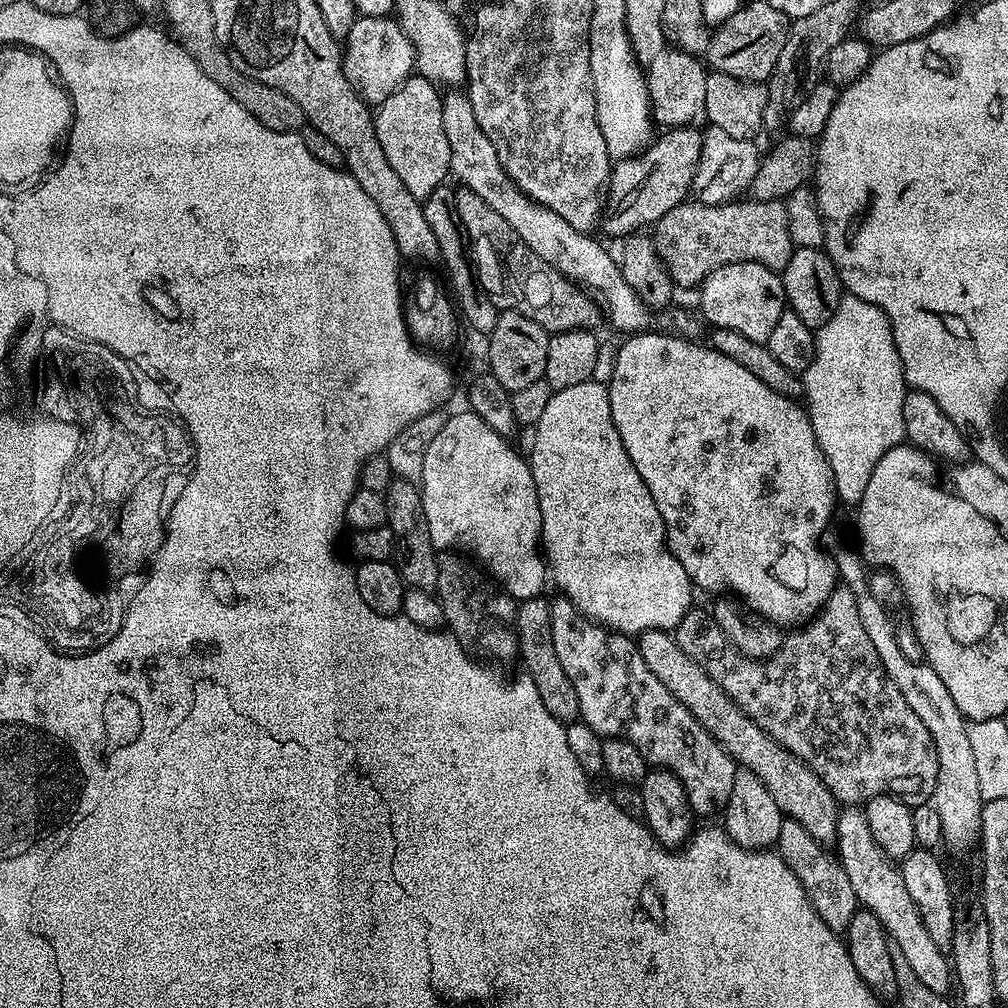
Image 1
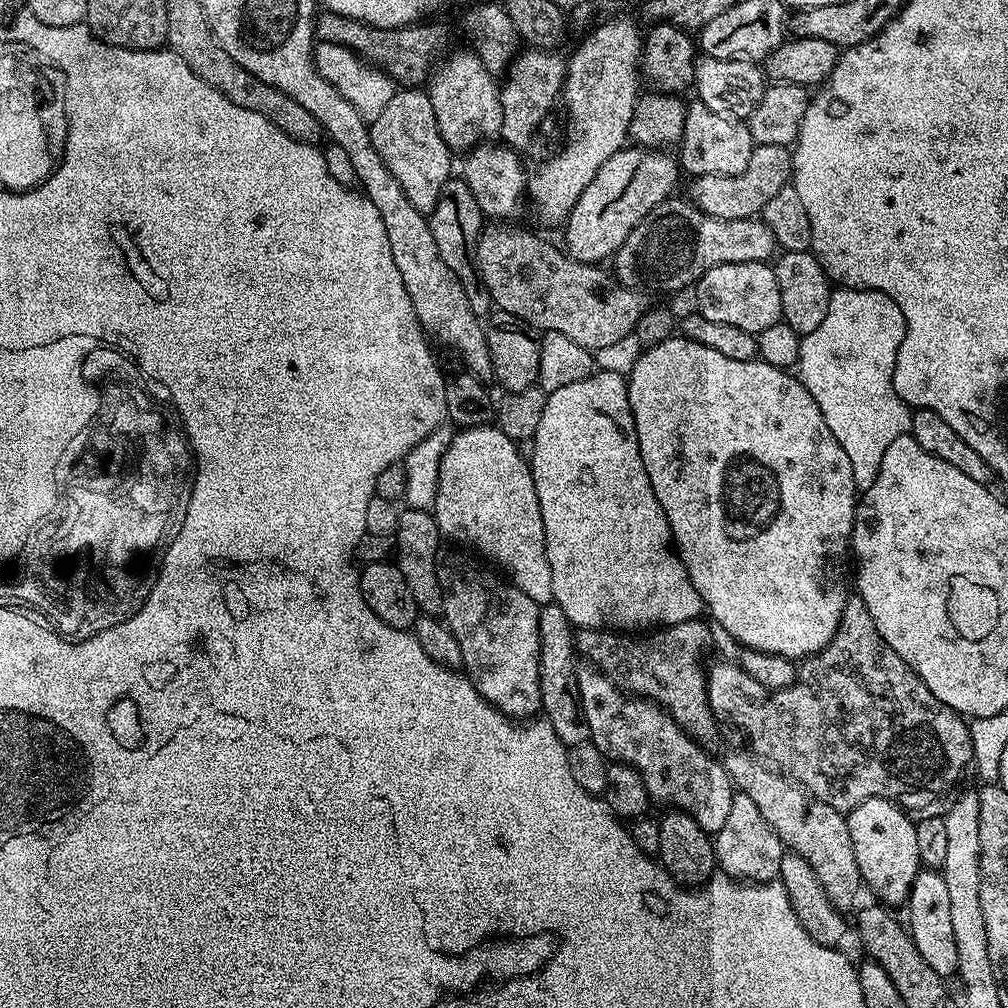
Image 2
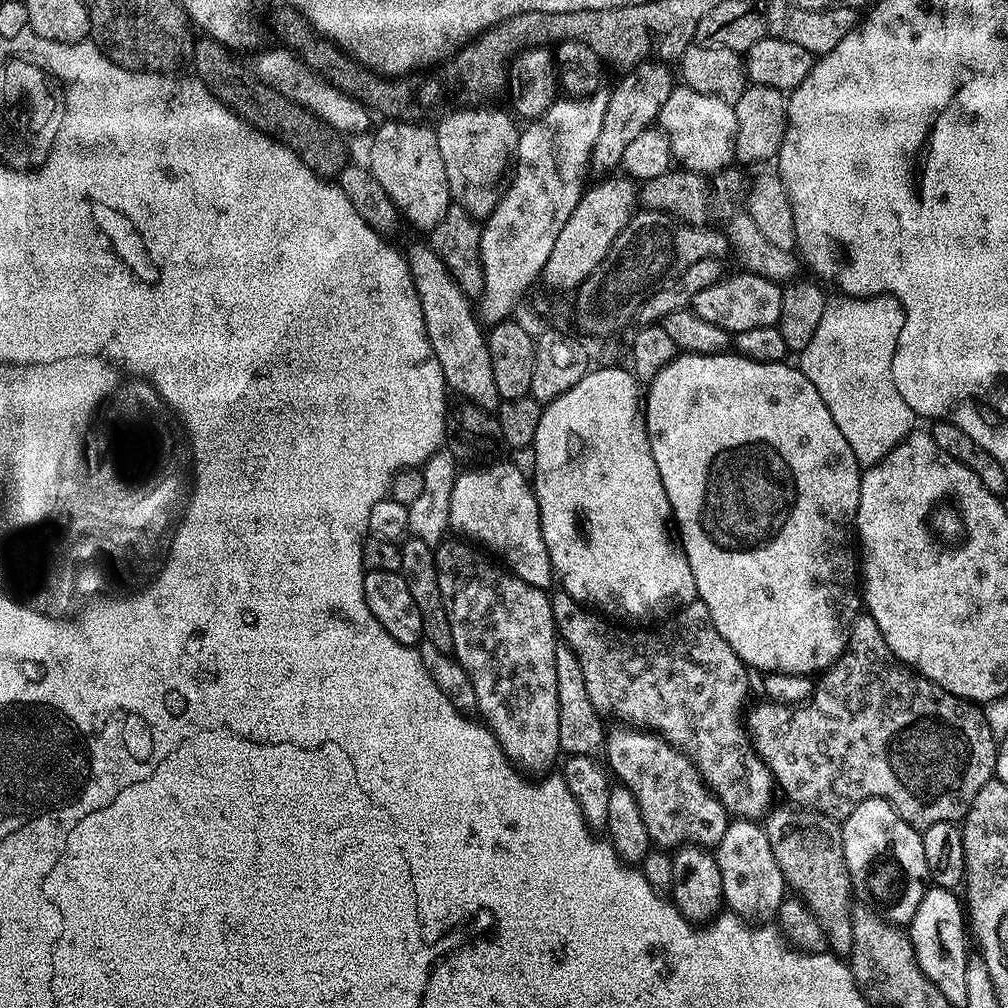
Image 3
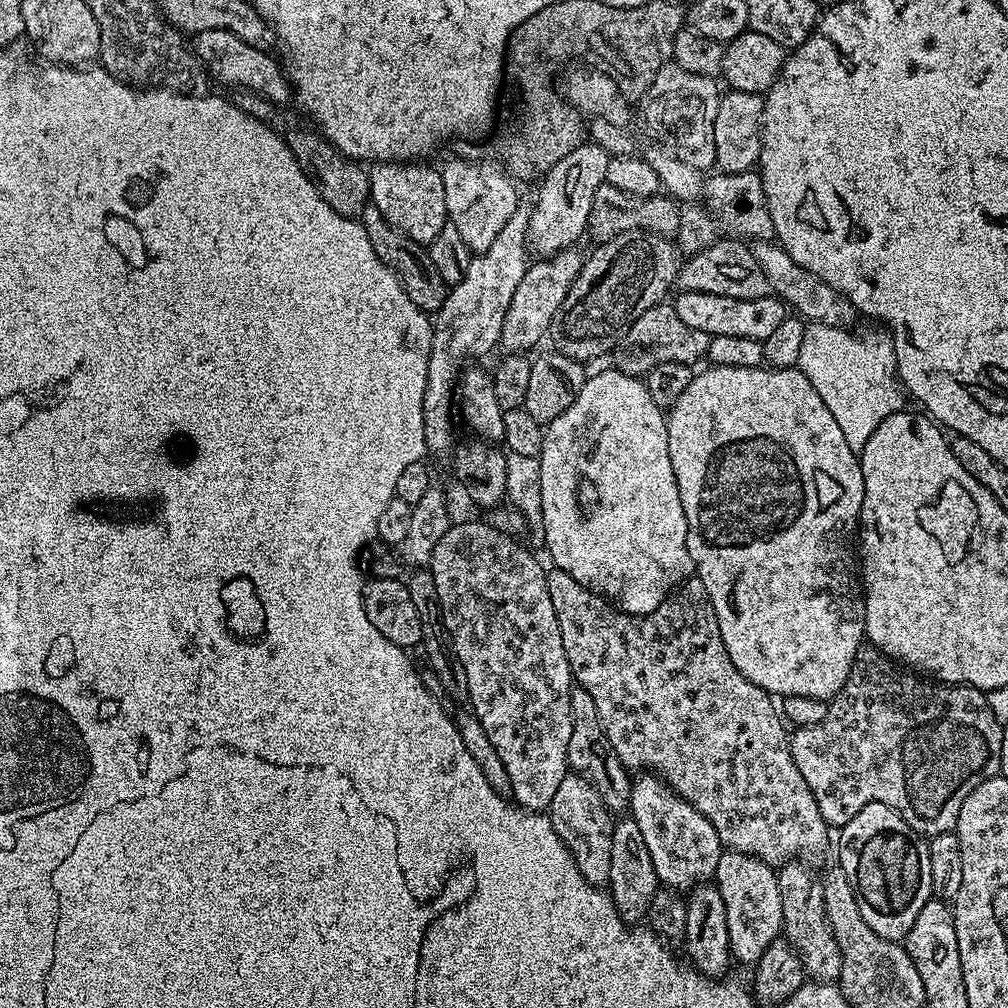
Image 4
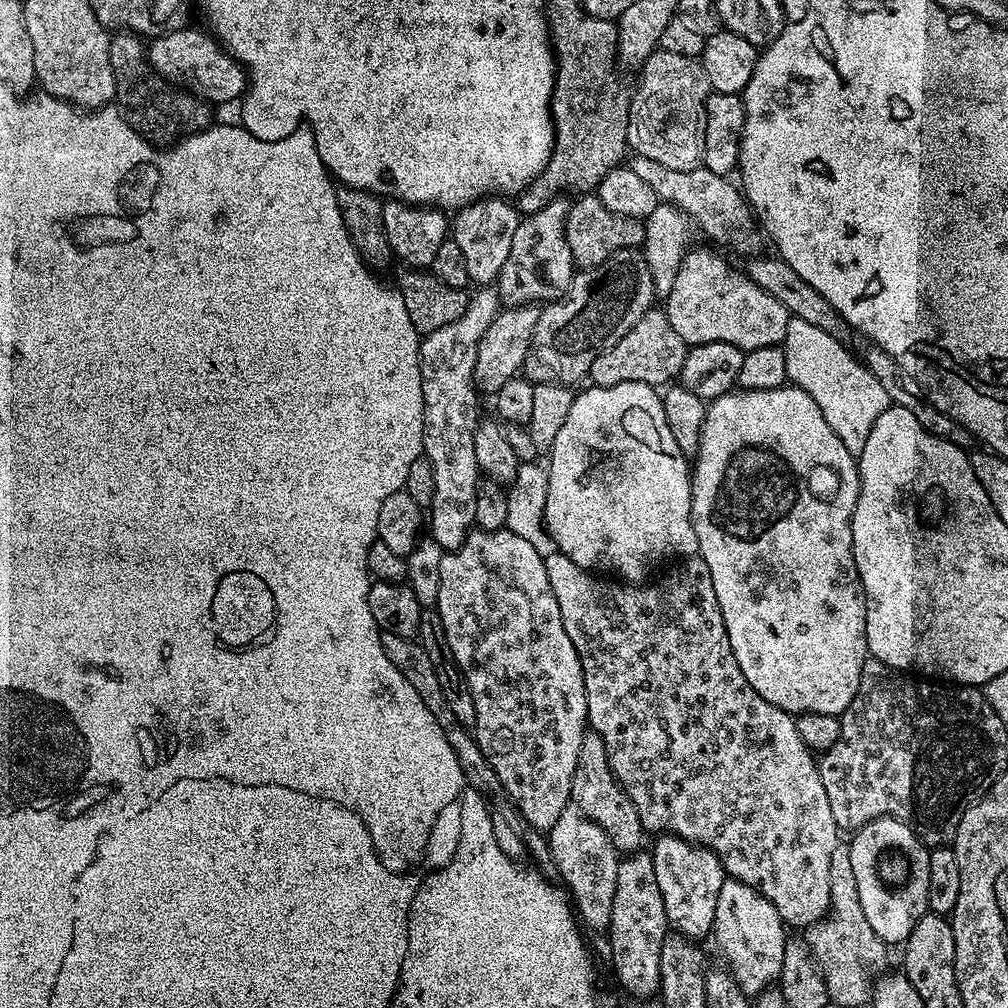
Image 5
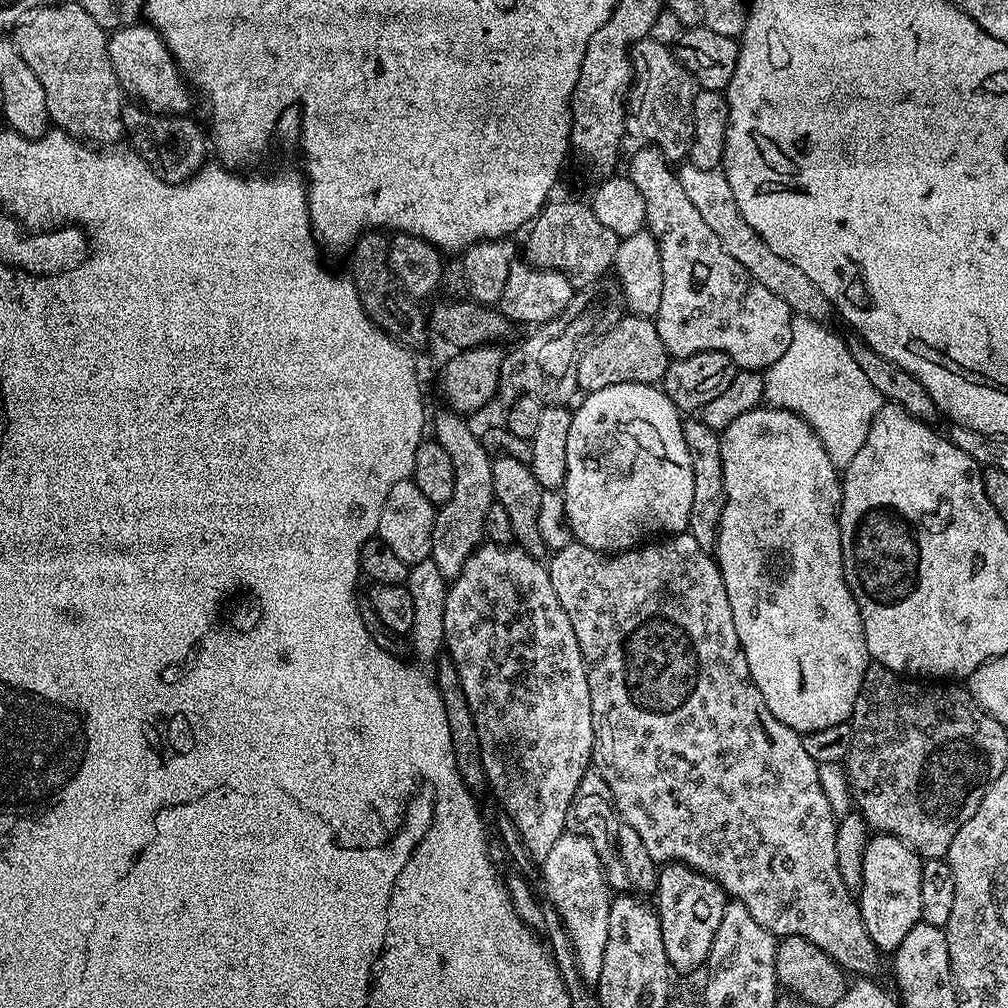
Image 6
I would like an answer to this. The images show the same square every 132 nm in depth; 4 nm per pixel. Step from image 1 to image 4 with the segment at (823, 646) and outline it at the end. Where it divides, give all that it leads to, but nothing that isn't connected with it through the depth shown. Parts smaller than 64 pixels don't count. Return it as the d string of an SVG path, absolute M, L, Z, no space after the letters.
M865 642L854 658L846 686L832 697L826 718L814 726L795 729L788 745L794 766L806 778L806 786L810 786L814 802L818 802L818 810L822 810L822 818L833 829L843 828L862 806L885 804L921 837L931 838L953 831L958 810L962 810L962 802L966 802L970 790L999 773L1004 731L1002 722L990 710L987 695L979 688L921 678Z

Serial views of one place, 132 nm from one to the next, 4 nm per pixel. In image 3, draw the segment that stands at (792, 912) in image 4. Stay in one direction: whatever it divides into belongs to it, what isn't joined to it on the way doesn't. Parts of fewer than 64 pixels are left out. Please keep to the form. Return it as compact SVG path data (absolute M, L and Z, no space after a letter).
M777 807L767 817L769 820L768 824L766 823L770 850L774 850L778 870L782 870L785 885L791 891L792 888L796 891L793 893L818 920L818 926L823 930L828 943L828 952L841 958L851 957L854 946L852 925L854 893L842 850L841 825L820 812L787 807L780 809Z

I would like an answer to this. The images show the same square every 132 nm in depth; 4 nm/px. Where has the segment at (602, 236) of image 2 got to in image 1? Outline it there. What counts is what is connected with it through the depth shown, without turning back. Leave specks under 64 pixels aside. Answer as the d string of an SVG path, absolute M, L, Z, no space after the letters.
M696 126L669 128L663 134L665 136L657 135L643 152L615 161L611 165L610 179L606 185L606 199L602 204L602 228L604 224L606 235L627 238L639 233L647 229L644 228L647 224L648 227L655 225L656 221L661 220L667 212L674 210L674 206L685 203L689 199L698 158L702 154L701 129L699 127L696 129Z

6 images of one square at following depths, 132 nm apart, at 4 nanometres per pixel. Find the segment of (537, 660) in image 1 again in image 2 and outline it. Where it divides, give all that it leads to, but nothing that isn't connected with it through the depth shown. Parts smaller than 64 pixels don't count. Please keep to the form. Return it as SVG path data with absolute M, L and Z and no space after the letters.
M555 602L541 607L538 618L540 643L540 706L543 715L554 726L554 734L566 745L587 744L588 723L578 694L576 670L578 658L574 653L574 626L566 618L562 606Z

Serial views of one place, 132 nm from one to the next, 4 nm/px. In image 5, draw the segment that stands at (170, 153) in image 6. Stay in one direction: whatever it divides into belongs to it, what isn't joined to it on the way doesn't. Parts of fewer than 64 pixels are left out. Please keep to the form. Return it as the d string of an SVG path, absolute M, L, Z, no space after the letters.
M123 30L117 31L110 39L110 66L114 70L115 103L128 119L128 125L149 144L164 146L183 140L213 123L213 105L169 84L152 69L145 41L141 37Z

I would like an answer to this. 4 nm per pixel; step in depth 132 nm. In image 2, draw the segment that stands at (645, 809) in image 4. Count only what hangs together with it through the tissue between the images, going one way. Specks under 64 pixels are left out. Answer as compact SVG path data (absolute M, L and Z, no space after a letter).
M581 663L577 667L576 677L582 710L588 723L588 739L604 755L605 760L634 766L646 786L649 797L655 803L657 800L660 804L668 804L664 806L690 813L694 822L698 822L698 826L702 826L704 832L715 834L718 830L722 830L730 814L730 802L734 795L733 782L728 777L728 771L725 770L723 763L717 757L715 760L705 745L687 736L660 705L617 688L608 677L591 664Z

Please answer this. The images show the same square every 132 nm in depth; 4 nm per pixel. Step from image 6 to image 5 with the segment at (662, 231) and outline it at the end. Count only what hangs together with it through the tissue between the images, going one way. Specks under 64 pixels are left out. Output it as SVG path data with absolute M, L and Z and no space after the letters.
M693 247L678 266L678 278L666 297L670 326L684 343L730 342L743 352L762 346L783 345L790 313L778 298L766 294L740 269L731 268L722 257L708 248Z

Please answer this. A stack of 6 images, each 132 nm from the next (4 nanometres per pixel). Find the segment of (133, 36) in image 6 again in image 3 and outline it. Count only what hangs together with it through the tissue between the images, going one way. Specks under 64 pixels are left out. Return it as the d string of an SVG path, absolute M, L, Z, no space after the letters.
M283 46L268 48L256 56L256 68L254 75L266 86L270 86L278 94L290 98L298 106L310 110L322 122L330 125L334 131L341 134L348 132L364 132L368 128L369 109L365 108L359 100L347 96L342 90L338 90L328 80L323 80L314 70L310 70L295 56L290 49Z

